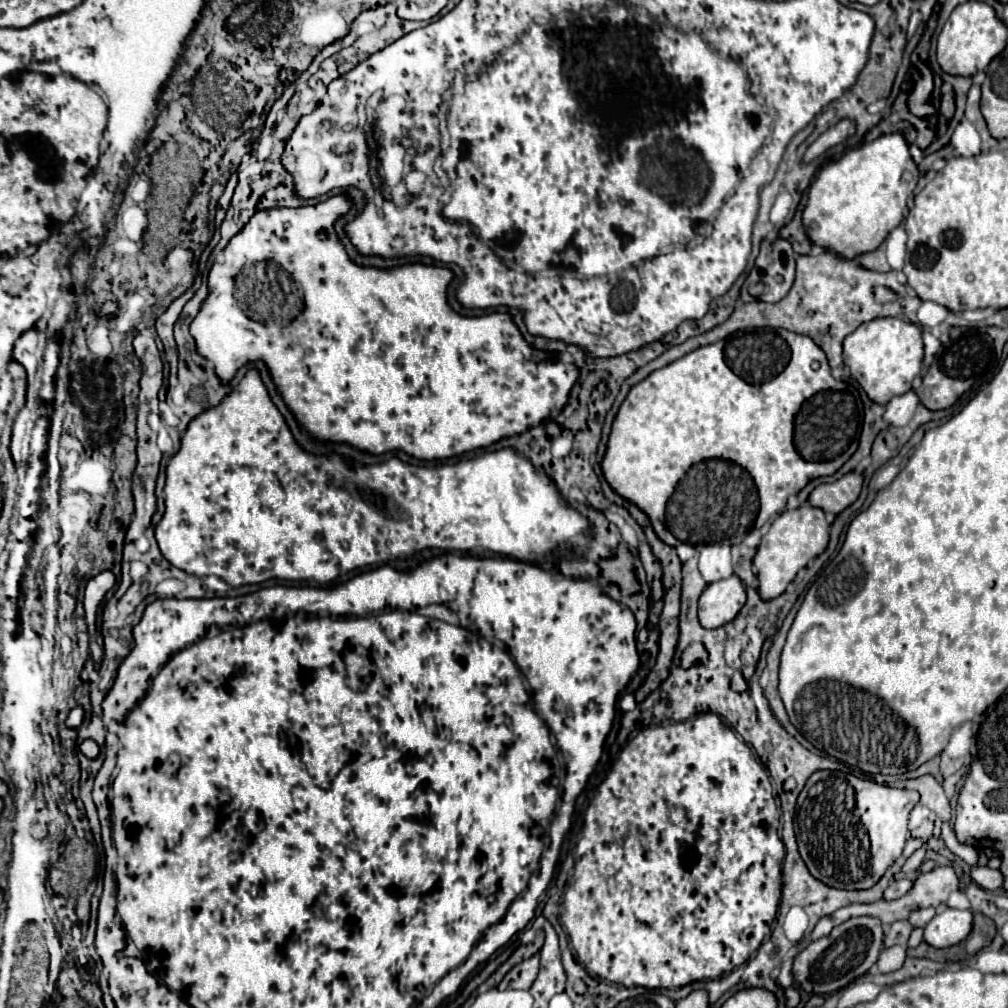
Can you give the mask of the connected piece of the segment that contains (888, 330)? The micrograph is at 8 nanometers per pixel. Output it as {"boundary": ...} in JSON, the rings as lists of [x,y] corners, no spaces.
{"boundary":[[[876,318],[862,326],[858,326],[850,336],[844,340],[844,366],[848,366],[852,378],[864,388],[868,398],[876,404],[886,404],[890,398],[906,394],[912,388],[914,378],[922,370],[922,332],[920,326],[902,320],[902,318]]]}

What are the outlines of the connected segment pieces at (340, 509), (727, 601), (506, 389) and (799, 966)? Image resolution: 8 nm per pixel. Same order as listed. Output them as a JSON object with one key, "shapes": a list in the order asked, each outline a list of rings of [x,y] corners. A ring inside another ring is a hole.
{"shapes":[[[[250,370],[242,382],[234,388],[232,394],[222,400],[220,406],[206,410],[198,418],[194,418],[188,426],[188,430],[182,436],[182,448],[176,456],[170,458],[170,464],[166,468],[166,488],[164,488],[164,504],[166,512],[156,526],[156,540],[160,544],[162,554],[166,556],[168,562],[174,566],[182,568],[188,574],[194,576],[220,576],[232,586],[242,586],[242,584],[260,584],[270,578],[282,578],[282,580],[316,580],[320,584],[330,582],[354,568],[378,564],[378,562],[388,562],[398,556],[410,556],[416,550],[422,548],[442,548],[442,550],[474,550],[474,548],[484,548],[490,552],[504,552],[506,556],[514,560],[532,560],[532,562],[542,562],[544,556],[556,548],[560,542],[574,542],[578,536],[582,536],[588,530],[588,520],[580,516],[574,508],[566,506],[554,484],[540,474],[530,460],[526,460],[522,454],[514,452],[512,448],[504,448],[498,452],[482,454],[476,460],[466,460],[458,464],[440,464],[436,468],[428,466],[410,466],[400,462],[398,458],[390,458],[384,464],[376,466],[354,466],[350,468],[346,462],[342,462],[338,456],[310,456],[300,450],[296,444],[294,436],[290,434],[282,414],[276,410],[272,404],[270,396],[266,396],[266,388],[258,376],[256,370]]],[[[738,576],[712,582],[704,588],[698,604],[698,620],[704,628],[714,630],[736,618],[746,604],[746,590]]],[[[340,194],[340,196],[332,196],[316,206],[270,208],[266,212],[256,212],[250,218],[250,222],[246,224],[246,228],[242,228],[242,232],[238,232],[238,236],[234,236],[230,240],[230,244],[224,248],[220,260],[216,260],[212,264],[210,274],[208,274],[208,296],[202,302],[198,316],[190,324],[190,334],[194,336],[194,342],[198,344],[198,352],[202,352],[202,356],[206,356],[206,360],[210,360],[214,364],[214,372],[218,372],[218,376],[222,376],[222,384],[228,384],[236,376],[236,372],[242,366],[246,366],[246,362],[262,360],[268,366],[270,378],[276,384],[278,394],[282,396],[288,410],[294,414],[298,426],[304,432],[312,434],[314,438],[318,438],[322,442],[350,444],[354,448],[358,448],[360,452],[384,454],[384,452],[400,450],[418,460],[446,460],[452,456],[460,456],[464,452],[486,448],[486,446],[498,442],[500,438],[510,438],[510,436],[522,434],[522,432],[546,422],[552,416],[552,412],[562,412],[562,408],[568,404],[570,392],[580,376],[574,362],[566,364],[562,360],[552,360],[552,358],[534,362],[534,360],[526,358],[522,350],[530,350],[530,348],[524,344],[524,336],[518,330],[512,314],[508,314],[508,312],[492,312],[486,316],[462,316],[462,314],[454,312],[446,300],[448,284],[454,278],[454,272],[450,268],[442,268],[442,266],[434,266],[434,264],[420,264],[420,262],[402,264],[402,266],[394,266],[394,268],[358,266],[348,256],[346,248],[342,246],[342,242],[338,240],[338,236],[334,232],[336,220],[342,214],[350,212],[350,208],[352,208],[352,200],[344,194]],[[240,276],[244,276],[244,280],[252,280],[252,282],[262,280],[264,284],[270,284],[270,286],[244,286],[242,290],[238,290],[234,286],[234,280]]],[[[850,918],[844,924],[836,926],[828,936],[812,942],[806,950],[798,954],[798,958],[794,960],[794,976],[800,986],[810,994],[832,994],[868,974],[870,966],[876,964],[880,956],[882,940],[884,930],[878,918]]]]}

